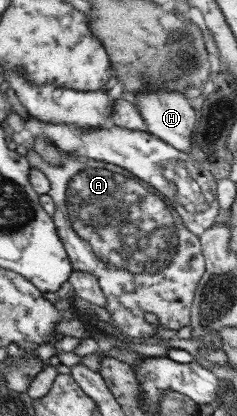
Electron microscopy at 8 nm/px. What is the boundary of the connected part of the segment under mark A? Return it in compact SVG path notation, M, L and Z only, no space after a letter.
M32 146L23 152L30 167L38 168L49 179L51 189L48 195L55 205L52 219L74 271L96 275L106 294L105 308L111 313L116 328L125 336L147 339L156 334L158 327L178 332L189 325L190 306L206 271L206 261L201 253L199 236L184 226L181 216L165 195L114 164L66 153L56 167L48 165Z

